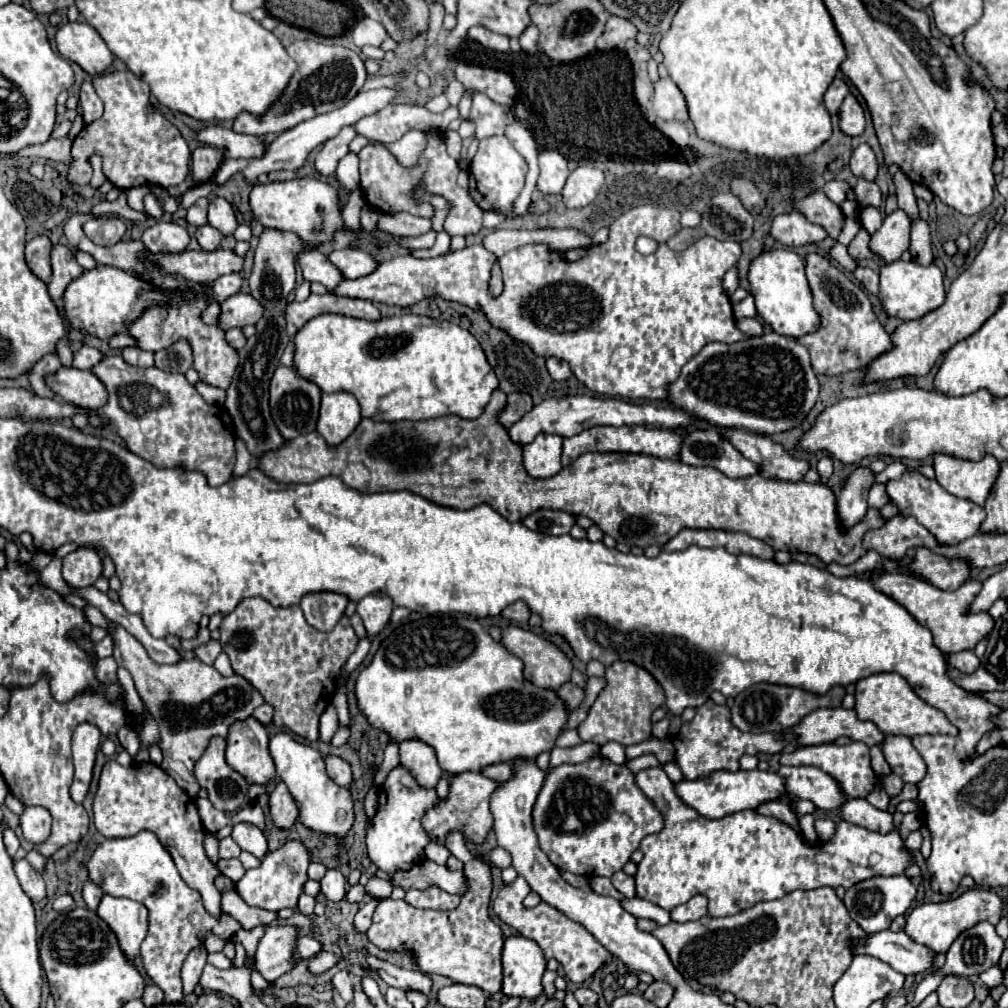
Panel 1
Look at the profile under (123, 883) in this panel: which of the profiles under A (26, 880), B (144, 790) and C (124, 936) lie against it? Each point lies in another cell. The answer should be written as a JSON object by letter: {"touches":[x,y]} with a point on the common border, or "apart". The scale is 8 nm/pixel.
{"A":"apart","B":{"touches":[175,866]},"C":{"touches":[147,914]}}

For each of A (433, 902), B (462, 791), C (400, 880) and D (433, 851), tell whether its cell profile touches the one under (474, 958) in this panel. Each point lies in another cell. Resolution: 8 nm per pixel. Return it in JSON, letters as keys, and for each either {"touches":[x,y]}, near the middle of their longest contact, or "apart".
{"A":{"touches":[432,908]},"B":{"touches":[456,831]},"C":{"touches":[467,881]},"D":{"touches":[448,849]}}

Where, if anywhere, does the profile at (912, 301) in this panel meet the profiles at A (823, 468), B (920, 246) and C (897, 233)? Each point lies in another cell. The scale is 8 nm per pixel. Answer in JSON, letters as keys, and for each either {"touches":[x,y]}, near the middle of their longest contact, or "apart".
{"A":"apart","B":{"touches":[921,264]},"C":{"touches":[891,261]}}

